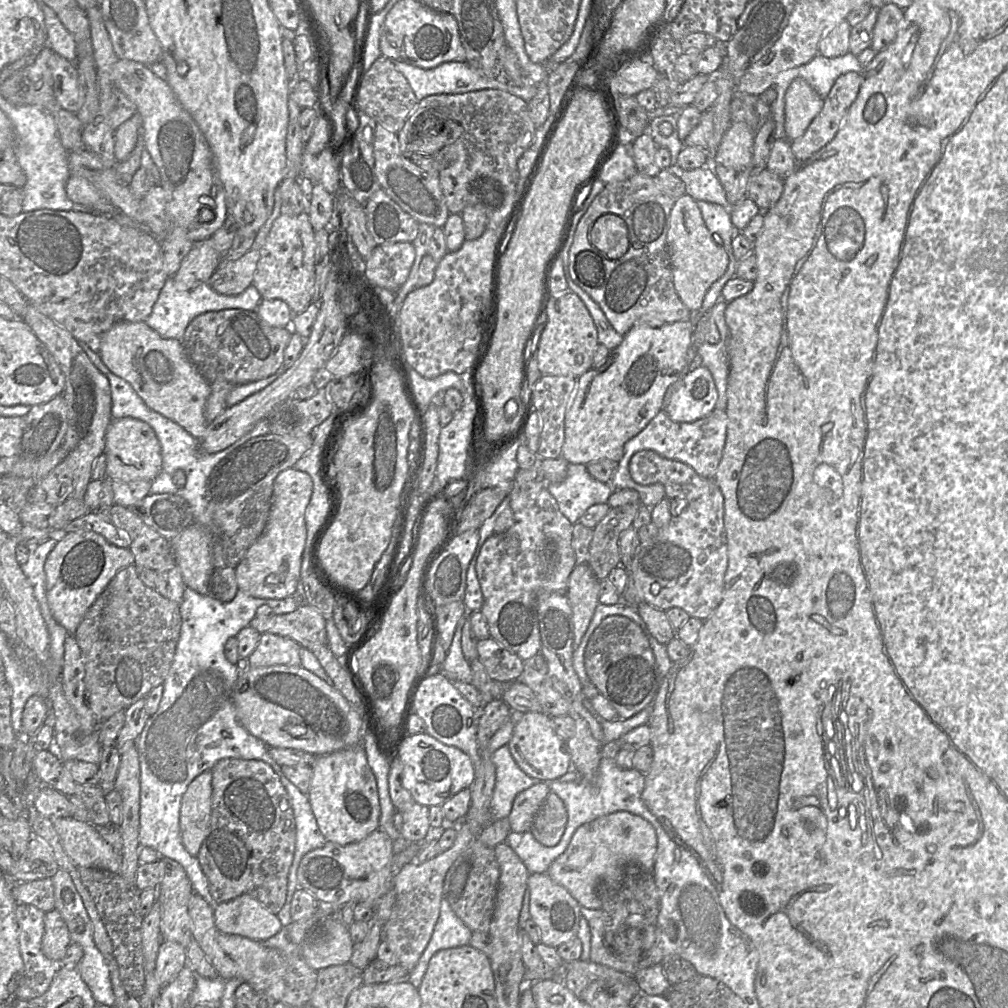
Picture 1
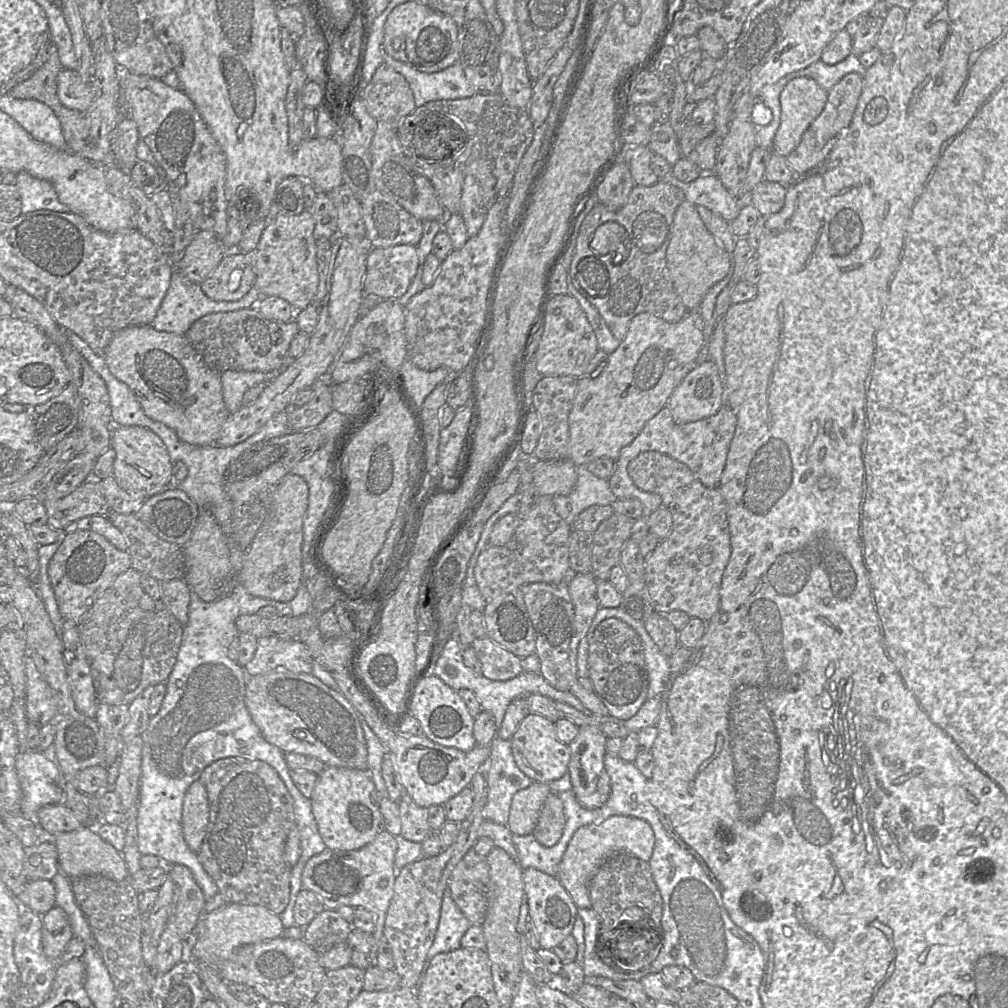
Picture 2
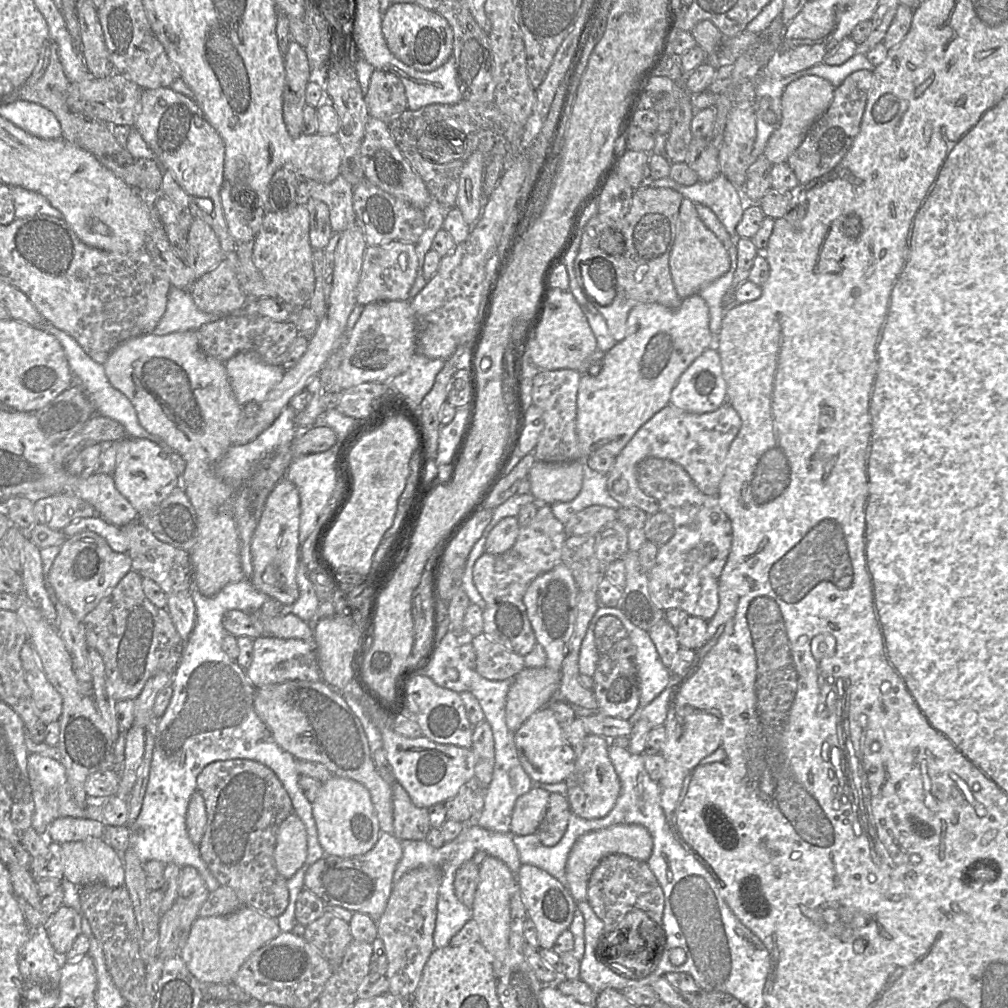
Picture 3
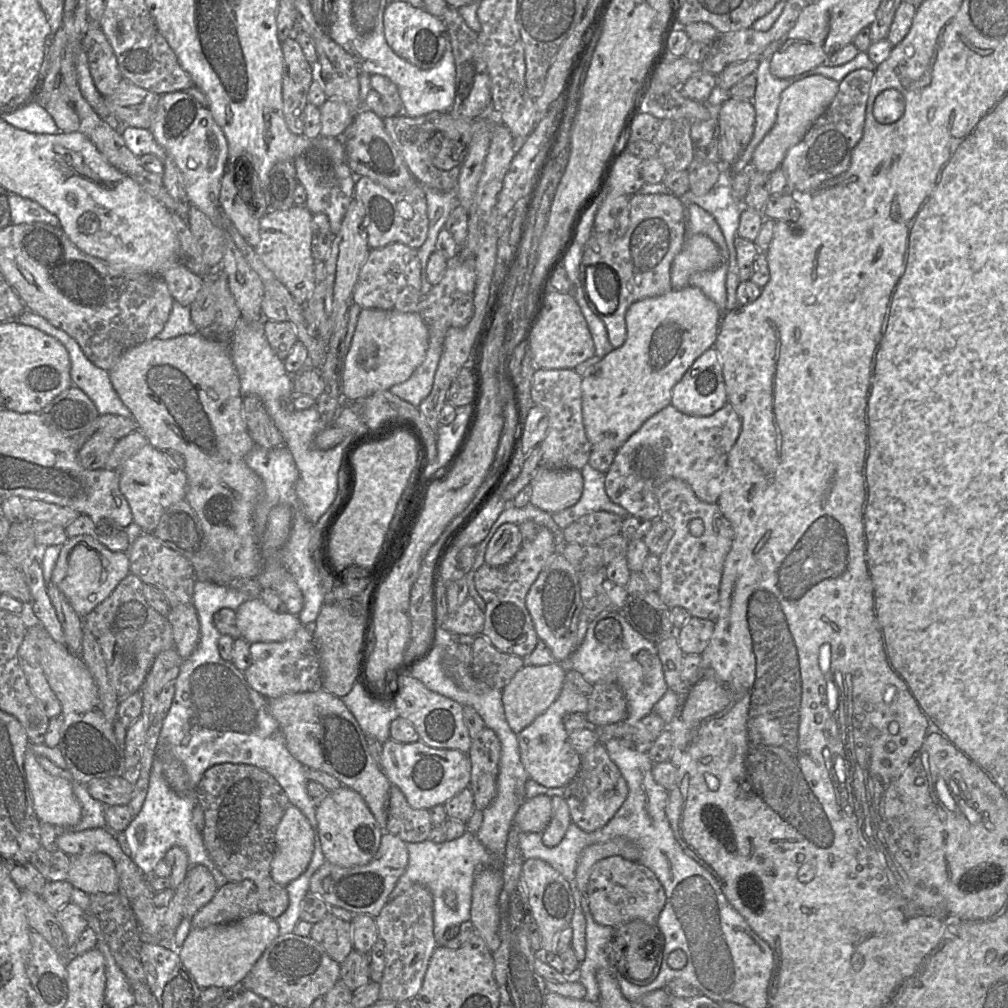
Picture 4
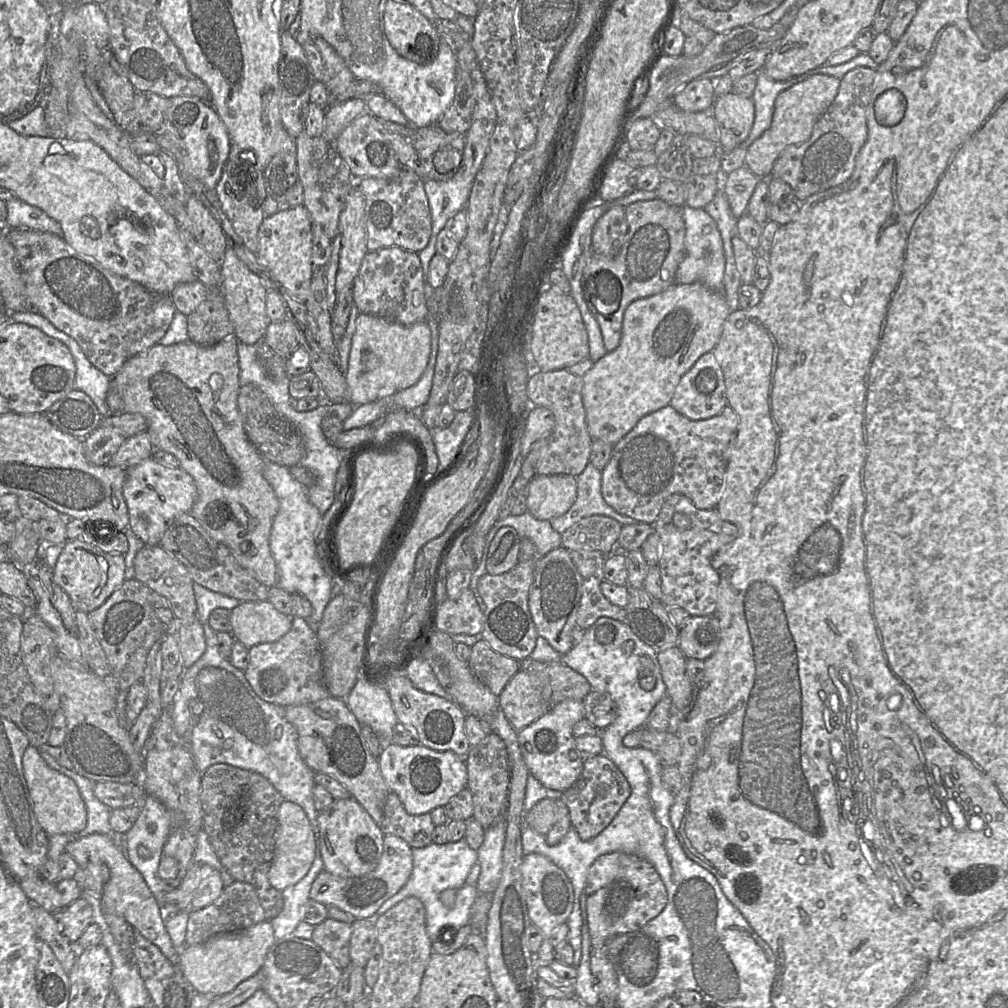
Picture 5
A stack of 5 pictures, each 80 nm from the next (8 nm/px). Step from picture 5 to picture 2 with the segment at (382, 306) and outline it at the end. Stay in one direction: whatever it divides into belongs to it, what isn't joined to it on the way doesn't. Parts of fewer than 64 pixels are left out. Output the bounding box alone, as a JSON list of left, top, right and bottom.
[363,246,417,299]

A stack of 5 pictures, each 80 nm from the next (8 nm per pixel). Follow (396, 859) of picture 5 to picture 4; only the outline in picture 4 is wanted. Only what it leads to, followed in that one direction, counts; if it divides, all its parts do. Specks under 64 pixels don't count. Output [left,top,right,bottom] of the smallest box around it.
[309,833,408,917]

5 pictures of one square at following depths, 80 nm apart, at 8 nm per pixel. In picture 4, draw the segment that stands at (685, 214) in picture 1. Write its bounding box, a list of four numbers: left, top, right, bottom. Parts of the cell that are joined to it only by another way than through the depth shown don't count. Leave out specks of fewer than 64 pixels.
[671,232,720,290]

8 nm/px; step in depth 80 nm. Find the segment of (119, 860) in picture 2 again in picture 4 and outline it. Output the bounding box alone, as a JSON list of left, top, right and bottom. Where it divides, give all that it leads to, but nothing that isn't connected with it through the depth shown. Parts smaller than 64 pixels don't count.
[67,852,119,895]

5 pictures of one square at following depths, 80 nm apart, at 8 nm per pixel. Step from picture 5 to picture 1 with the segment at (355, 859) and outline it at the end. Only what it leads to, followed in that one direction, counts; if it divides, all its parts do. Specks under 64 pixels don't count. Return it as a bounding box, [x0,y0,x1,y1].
[307,745,380,845]

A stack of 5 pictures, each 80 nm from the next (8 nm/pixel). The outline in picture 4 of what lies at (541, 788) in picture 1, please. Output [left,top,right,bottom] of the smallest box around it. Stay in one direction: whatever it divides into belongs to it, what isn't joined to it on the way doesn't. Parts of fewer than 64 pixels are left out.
[513,794,551,834]

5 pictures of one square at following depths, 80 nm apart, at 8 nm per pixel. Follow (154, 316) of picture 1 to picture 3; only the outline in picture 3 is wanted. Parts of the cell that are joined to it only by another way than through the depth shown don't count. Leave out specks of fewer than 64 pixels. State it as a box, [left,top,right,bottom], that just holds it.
[153,286,217,336]

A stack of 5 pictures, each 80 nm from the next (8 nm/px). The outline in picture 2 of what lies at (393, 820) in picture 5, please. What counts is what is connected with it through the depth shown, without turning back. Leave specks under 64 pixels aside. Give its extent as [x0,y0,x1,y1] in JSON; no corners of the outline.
[398,792,430,843]

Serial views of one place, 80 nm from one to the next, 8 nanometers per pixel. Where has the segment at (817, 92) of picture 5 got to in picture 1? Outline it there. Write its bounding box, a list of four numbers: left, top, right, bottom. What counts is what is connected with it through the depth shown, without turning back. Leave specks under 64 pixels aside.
[784,78,824,142]

